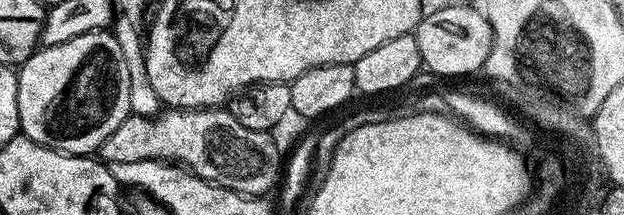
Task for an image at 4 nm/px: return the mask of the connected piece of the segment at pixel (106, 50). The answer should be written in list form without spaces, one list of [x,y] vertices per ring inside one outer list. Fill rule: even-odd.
[[[109,31],[84,33],[75,39],[67,39],[67,43],[46,45],[38,50],[22,63],[17,73],[17,124],[20,132],[35,143],[58,149],[60,153],[89,155],[100,150],[103,139],[107,139],[107,135],[111,135],[111,131],[115,131],[115,127],[119,127],[119,123],[123,123],[131,113],[131,79],[124,77],[125,65],[117,59],[121,53],[114,34]],[[108,65],[118,78],[105,77],[104,69]]]

